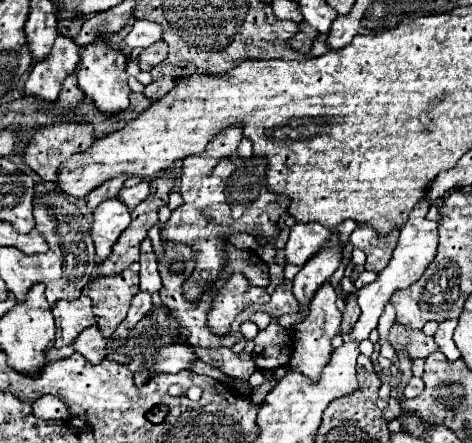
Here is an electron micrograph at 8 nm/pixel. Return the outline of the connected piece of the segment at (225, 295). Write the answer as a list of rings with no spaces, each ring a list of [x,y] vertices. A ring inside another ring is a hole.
[[[232,275],[224,287],[218,291],[214,305],[210,309],[208,327],[216,335],[224,335],[230,331],[230,323],[234,317],[250,303],[267,303],[270,294],[264,287],[250,287],[248,279],[242,275]]]

